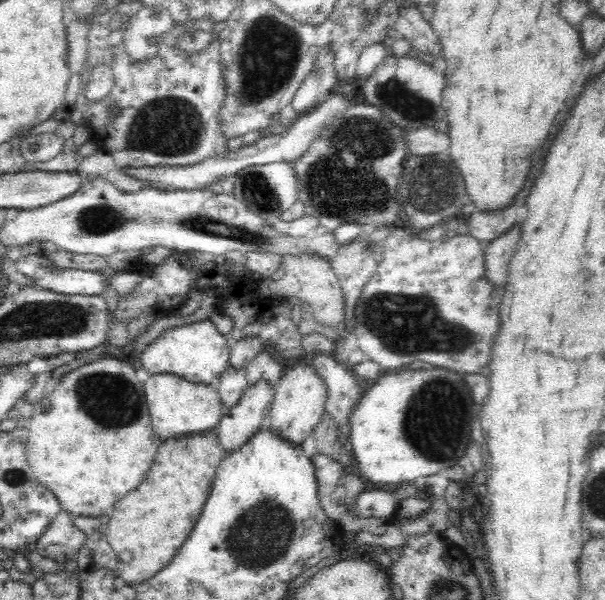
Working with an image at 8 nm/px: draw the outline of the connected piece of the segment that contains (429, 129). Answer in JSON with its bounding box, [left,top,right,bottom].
[404,126,449,156]

